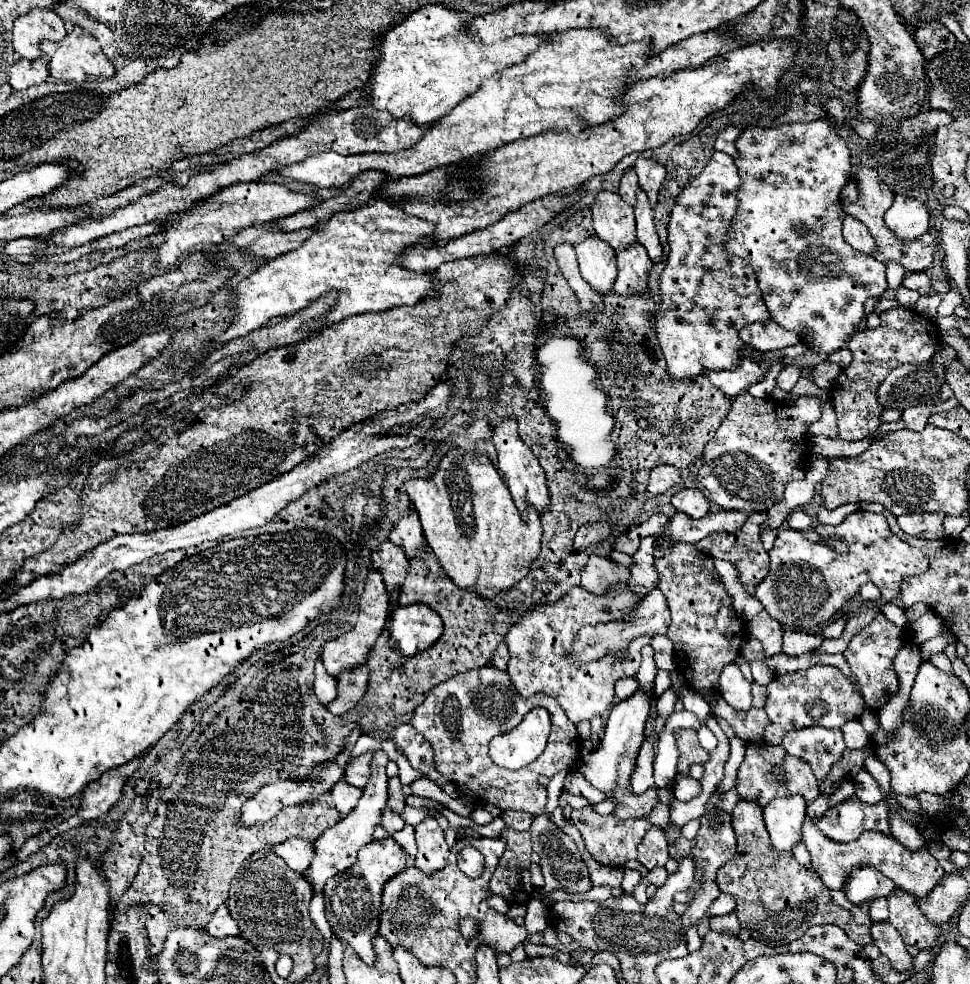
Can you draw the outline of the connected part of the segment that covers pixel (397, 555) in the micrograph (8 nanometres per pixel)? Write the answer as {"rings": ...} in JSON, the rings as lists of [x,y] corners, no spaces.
{"rings":[[[386,541],[378,551],[372,553],[372,567],[384,577],[388,593],[394,593],[404,585],[404,577],[408,571],[408,559],[400,551],[400,547]]]}

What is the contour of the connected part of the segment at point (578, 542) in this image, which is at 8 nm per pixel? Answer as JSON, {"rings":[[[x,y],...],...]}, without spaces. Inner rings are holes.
{"rings":[[[588,523],[584,527],[578,529],[576,537],[574,537],[574,545],[572,549],[574,551],[584,551],[604,539],[608,539],[612,535],[612,527],[610,523]]]}

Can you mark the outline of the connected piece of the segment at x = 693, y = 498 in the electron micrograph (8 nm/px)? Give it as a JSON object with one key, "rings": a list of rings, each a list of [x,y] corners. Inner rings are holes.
{"rings":[[[680,489],[672,495],[672,505],[690,517],[704,517],[710,511],[710,501],[698,489]]]}

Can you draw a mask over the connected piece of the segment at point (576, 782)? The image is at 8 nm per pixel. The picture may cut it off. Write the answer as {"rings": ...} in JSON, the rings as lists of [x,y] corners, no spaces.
{"rings":[[[572,769],[568,773],[568,777],[564,779],[564,791],[570,793],[570,795],[580,795],[584,799],[588,799],[590,803],[598,803],[598,801],[604,801],[606,795],[600,793],[598,789],[594,789],[578,769]]]}

